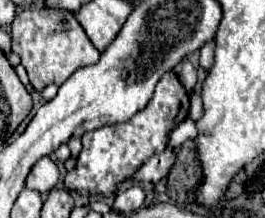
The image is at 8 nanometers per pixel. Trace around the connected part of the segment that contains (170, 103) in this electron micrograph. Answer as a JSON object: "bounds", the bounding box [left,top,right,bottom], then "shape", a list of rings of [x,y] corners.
{"bounds":[64,71,190,197],"shape":[[[172,71],[164,73],[164,77],[158,81],[154,89],[154,97],[150,99],[150,103],[132,119],[124,123],[104,125],[96,131],[88,131],[86,135],[82,135],[84,147],[76,159],[76,169],[64,175],[64,187],[68,191],[76,191],[82,197],[116,197],[116,189],[120,183],[132,179],[138,167],[142,167],[142,163],[166,149],[170,131],[188,117],[188,109],[190,95]]]}

